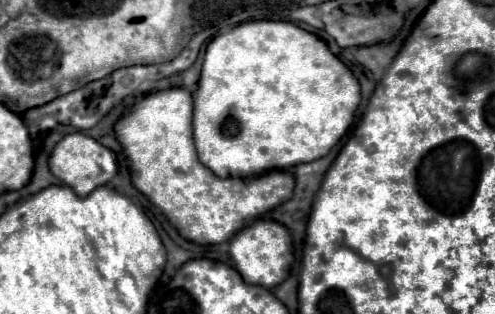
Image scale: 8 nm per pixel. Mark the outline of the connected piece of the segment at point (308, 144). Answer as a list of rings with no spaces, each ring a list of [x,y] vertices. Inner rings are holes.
[[[253,20],[231,28],[207,44],[203,80],[199,80],[193,100],[193,134],[199,160],[219,178],[249,178],[273,168],[293,168],[329,154],[351,126],[361,102],[361,90],[353,72],[313,32],[291,22]]]

